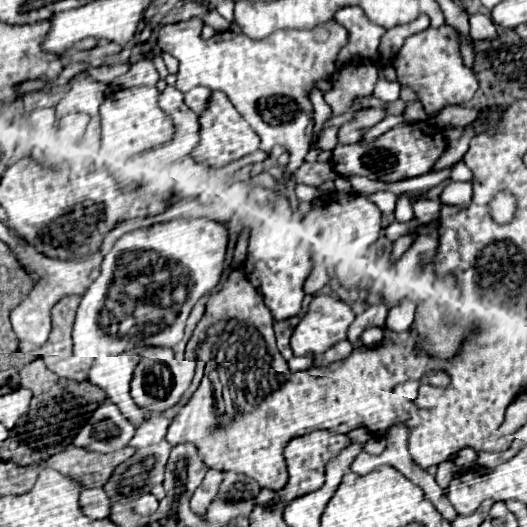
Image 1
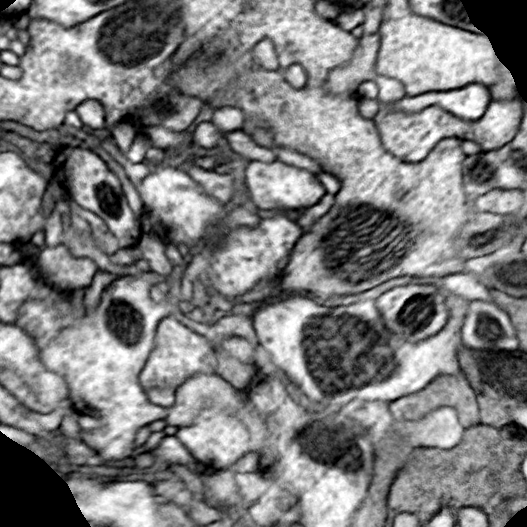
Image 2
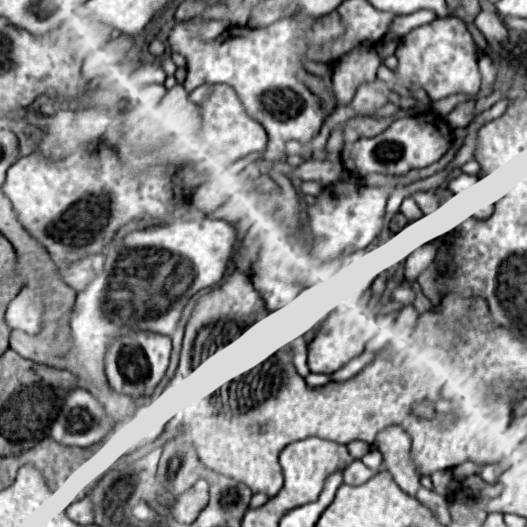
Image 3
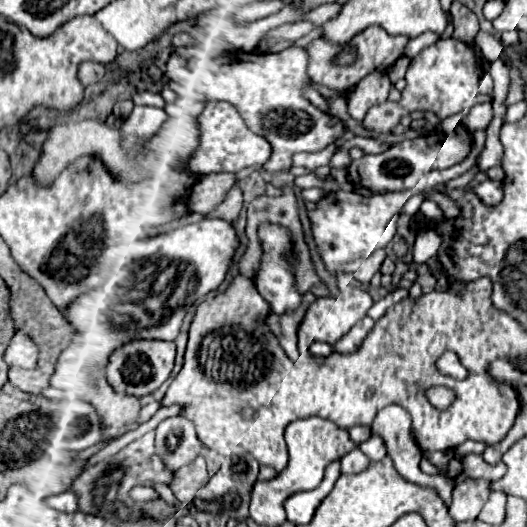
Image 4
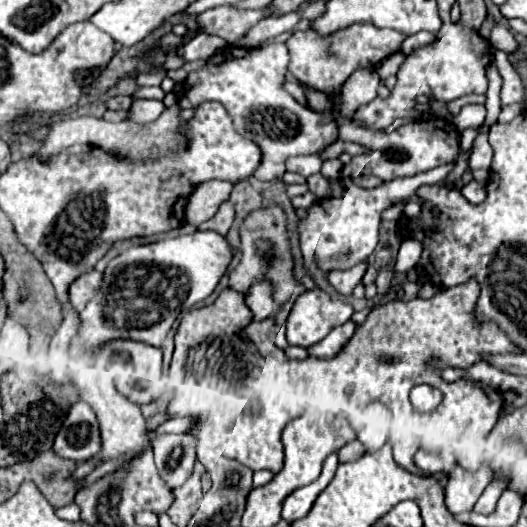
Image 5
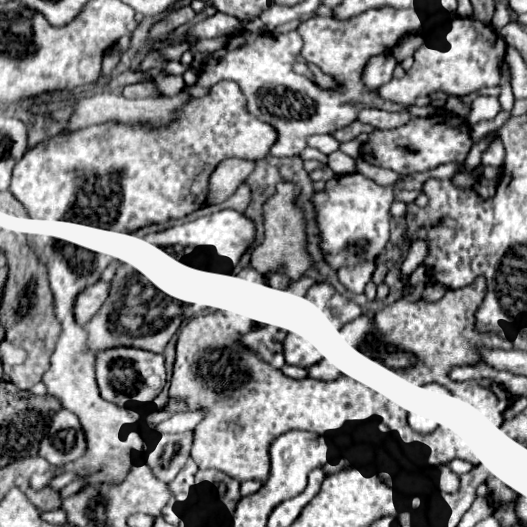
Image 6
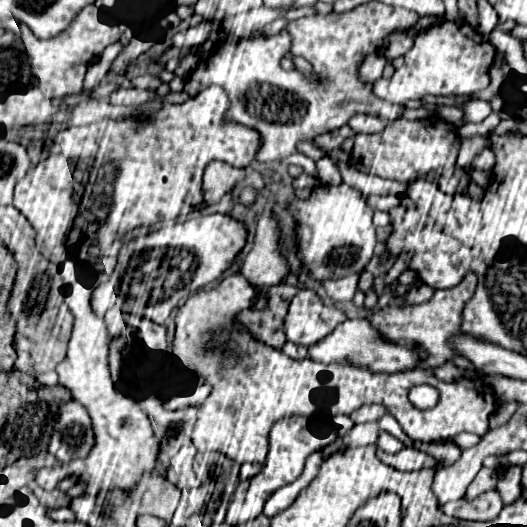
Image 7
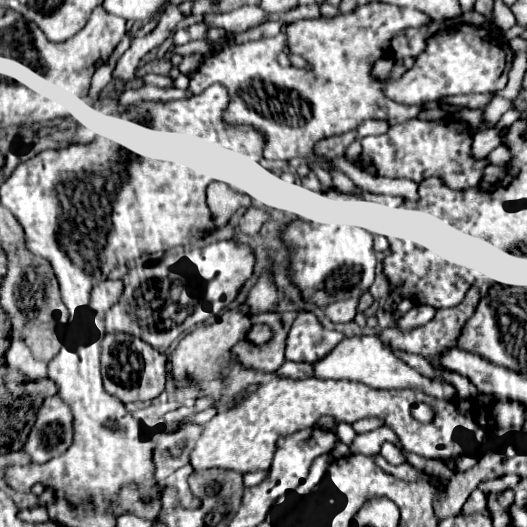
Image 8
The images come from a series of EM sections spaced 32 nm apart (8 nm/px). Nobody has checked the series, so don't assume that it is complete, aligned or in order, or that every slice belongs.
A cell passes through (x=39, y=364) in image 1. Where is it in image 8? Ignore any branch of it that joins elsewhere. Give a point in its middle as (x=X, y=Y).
(x=10, y=405)

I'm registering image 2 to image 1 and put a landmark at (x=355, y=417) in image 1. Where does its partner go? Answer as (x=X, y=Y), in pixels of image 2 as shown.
(x=354, y=124)

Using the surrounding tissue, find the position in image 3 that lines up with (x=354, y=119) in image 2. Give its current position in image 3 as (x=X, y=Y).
(x=356, y=431)

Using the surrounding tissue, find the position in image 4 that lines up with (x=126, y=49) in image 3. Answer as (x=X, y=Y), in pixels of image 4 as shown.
(x=128, y=68)

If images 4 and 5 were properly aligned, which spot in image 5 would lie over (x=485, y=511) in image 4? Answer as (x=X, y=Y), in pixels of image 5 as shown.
(x=479, y=506)

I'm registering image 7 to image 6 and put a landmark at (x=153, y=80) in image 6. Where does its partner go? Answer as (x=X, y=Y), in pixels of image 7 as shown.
(x=139, y=87)

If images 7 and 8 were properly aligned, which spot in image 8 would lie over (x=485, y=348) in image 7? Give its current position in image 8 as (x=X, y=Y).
(x=487, y=366)

